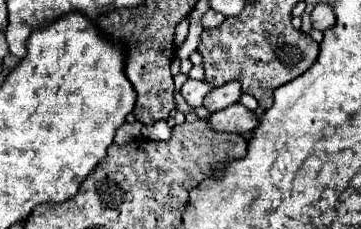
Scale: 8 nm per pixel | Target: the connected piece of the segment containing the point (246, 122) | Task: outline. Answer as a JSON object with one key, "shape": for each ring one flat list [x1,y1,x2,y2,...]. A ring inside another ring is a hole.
{"shape":[[236,103,236,105,230,105,226,109,220,109,216,113,212,113,206,123,220,131,220,133,248,133,252,131,256,125,258,125,258,117,248,111,244,105]]}

